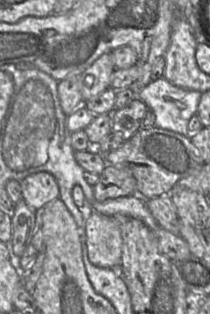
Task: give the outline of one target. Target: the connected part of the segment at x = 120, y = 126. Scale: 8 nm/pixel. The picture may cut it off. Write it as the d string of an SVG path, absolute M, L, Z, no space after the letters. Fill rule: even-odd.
M140 99L130 101L124 107L114 110L111 132L120 135L124 141L130 139L141 127L149 108Z

